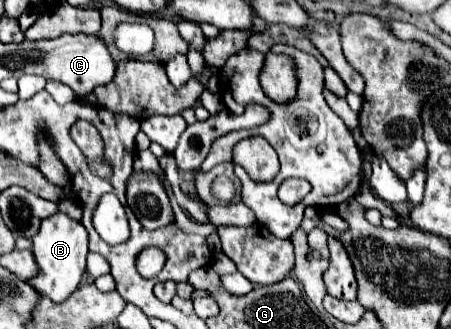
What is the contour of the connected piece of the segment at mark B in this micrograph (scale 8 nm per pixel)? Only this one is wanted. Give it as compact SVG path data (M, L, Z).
M55 213L51 219L43 219L41 231L31 239L33 241L33 257L39 267L37 275L33 279L27 279L27 283L43 297L49 297L55 303L65 301L81 283L81 277L85 275L87 267L87 253L89 253L89 233L83 227L81 221L71 219L65 213Z

